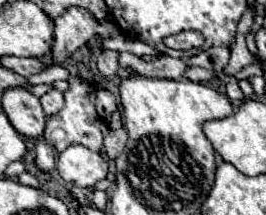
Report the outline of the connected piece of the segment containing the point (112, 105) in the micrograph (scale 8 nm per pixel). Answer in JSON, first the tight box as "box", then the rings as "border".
{"box":[96,89,117,121],"border":[[[107,89],[97,90],[96,110],[102,119],[109,121],[112,113],[117,110],[116,97]]]}

